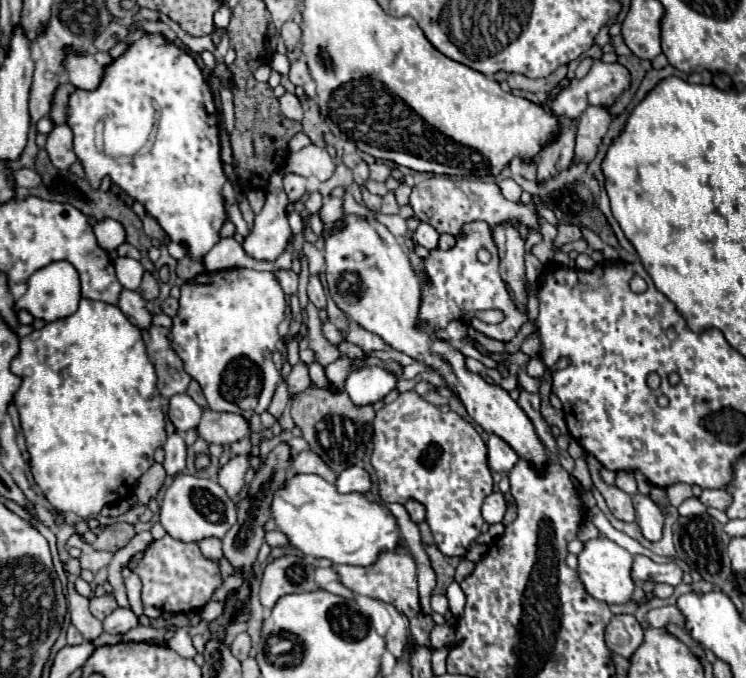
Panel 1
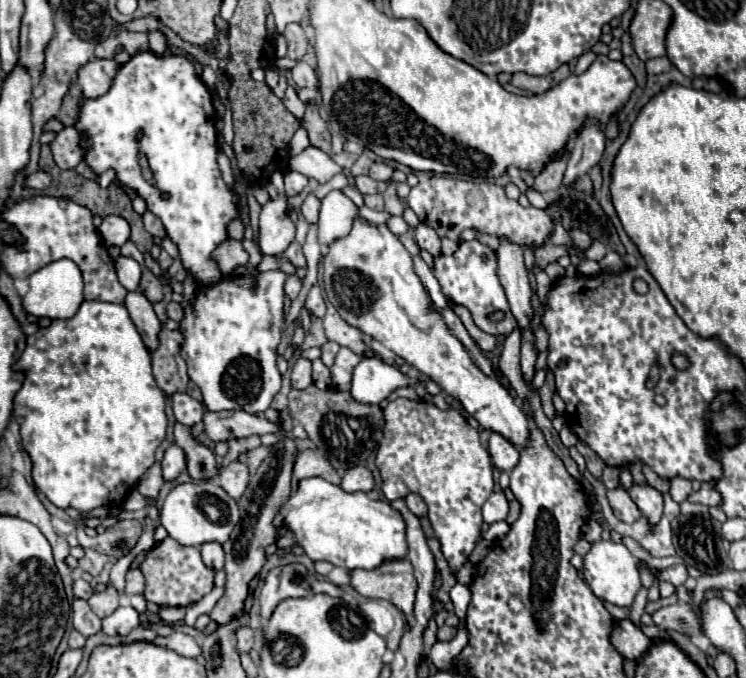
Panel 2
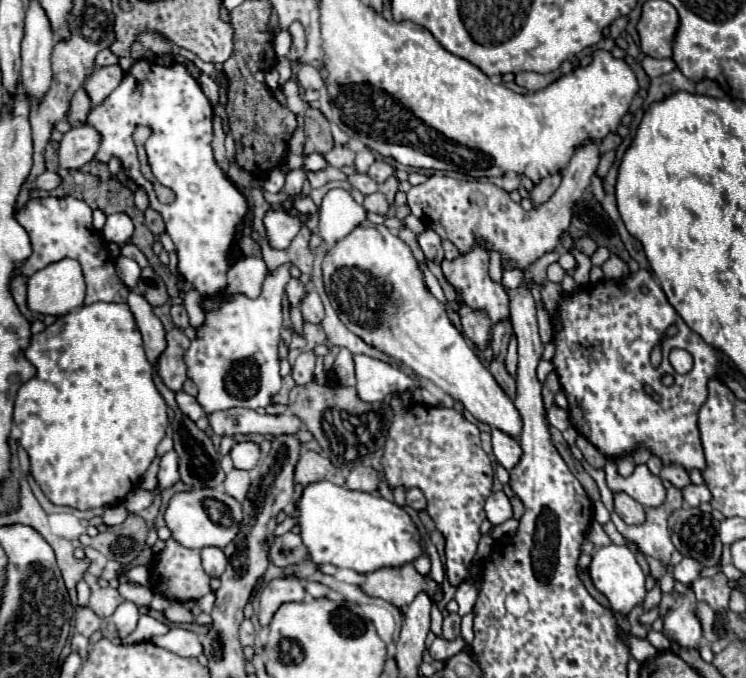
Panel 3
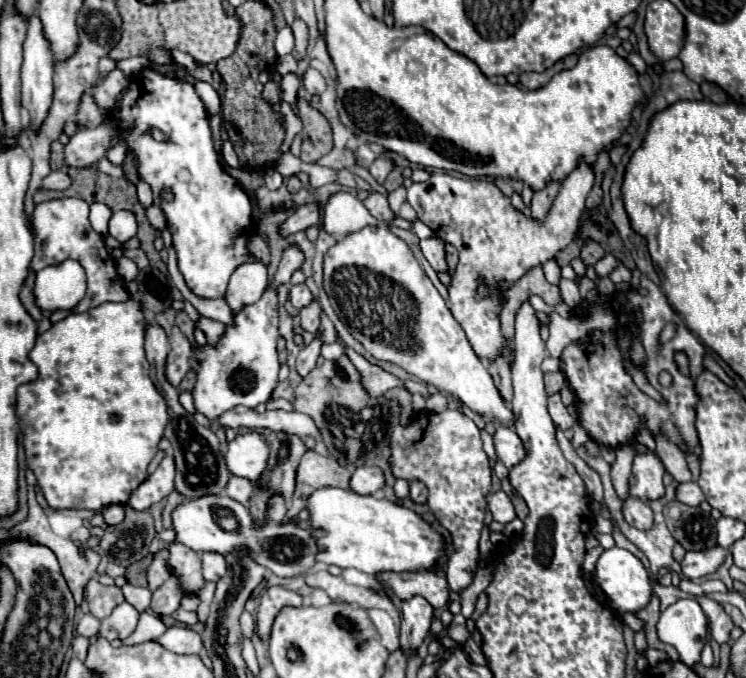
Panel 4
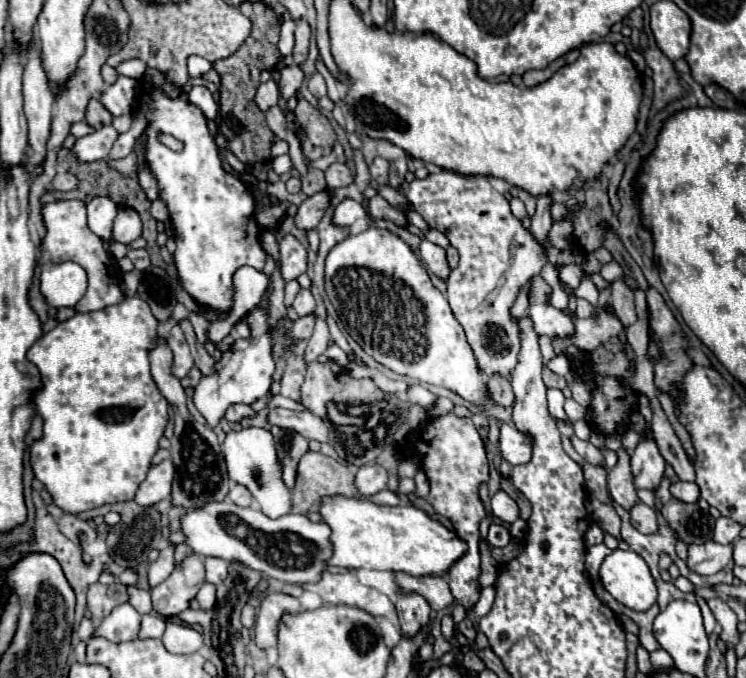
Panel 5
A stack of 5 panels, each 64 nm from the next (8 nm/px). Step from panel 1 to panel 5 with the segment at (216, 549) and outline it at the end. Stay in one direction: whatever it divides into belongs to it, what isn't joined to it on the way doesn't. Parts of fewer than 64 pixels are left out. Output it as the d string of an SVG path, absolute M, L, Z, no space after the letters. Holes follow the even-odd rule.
M204 558L204 568L206 568L206 582L220 584L226 574L228 574L228 562L220 558Z

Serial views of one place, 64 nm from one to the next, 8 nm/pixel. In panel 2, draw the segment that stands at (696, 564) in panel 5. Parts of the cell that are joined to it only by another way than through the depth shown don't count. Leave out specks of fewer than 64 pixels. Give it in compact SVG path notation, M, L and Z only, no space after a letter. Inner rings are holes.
M680 564L680 566L670 566L670 568L664 568L664 570L654 570L654 568L650 568L650 574L652 574L652 576L658 576L660 582L664 580L664 582L670 582L670 584L674 584L674 586L684 584L686 578L688 578L688 572L686 572L686 566L684 566L684 564Z

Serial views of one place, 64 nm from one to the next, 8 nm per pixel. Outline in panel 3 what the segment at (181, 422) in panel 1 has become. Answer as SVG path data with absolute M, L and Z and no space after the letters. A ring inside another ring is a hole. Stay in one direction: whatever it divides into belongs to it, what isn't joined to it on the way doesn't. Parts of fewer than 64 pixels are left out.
M176 392L176 402L178 402L178 408L184 412L184 416L188 416L194 422L205 415L204 410L200 408L200 404L196 402L196 398L188 396L186 392Z

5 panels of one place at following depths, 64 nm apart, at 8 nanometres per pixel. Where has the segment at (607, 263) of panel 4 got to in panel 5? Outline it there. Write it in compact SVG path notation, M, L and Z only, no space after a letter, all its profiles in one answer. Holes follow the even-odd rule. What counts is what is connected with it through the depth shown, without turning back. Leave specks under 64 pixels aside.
M612 260L612 262L600 266L600 276L604 280L608 280L608 282L614 282L614 280L622 278L622 268L620 268L620 264L616 260Z

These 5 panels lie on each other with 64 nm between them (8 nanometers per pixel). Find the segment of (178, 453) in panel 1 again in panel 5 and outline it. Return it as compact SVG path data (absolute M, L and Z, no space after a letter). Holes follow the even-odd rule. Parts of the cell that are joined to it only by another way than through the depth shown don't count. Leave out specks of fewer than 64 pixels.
M168 458L148 470L148 476L140 484L140 488L134 496L134 502L140 506L152 506L164 498L170 498L172 480L174 480L174 464Z

